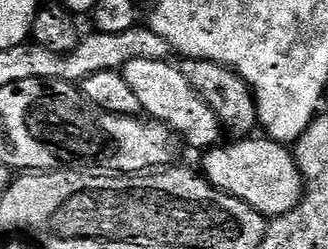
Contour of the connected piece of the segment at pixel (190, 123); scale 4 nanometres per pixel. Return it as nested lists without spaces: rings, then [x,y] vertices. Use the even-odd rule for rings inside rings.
[[[132,59],[122,68],[122,78],[132,87],[136,99],[140,99],[142,113],[147,118],[162,121],[179,134],[183,142],[186,141],[194,149],[209,150],[219,144],[220,126],[218,116],[212,111],[212,107],[202,96],[188,83],[188,79],[182,74],[177,64],[170,65],[169,60],[156,61],[154,59]]]

